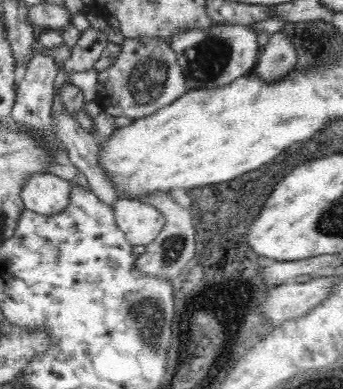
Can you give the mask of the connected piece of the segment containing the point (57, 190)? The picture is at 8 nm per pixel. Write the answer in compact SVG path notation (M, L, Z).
M38 172L26 180L22 188L22 200L26 209L39 215L58 214L70 202L71 187L68 180L50 172Z

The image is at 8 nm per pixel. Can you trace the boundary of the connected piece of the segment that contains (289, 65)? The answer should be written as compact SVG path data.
M277 31L270 35L268 44L259 51L253 74L265 83L272 83L286 78L296 65L296 47L282 31Z

